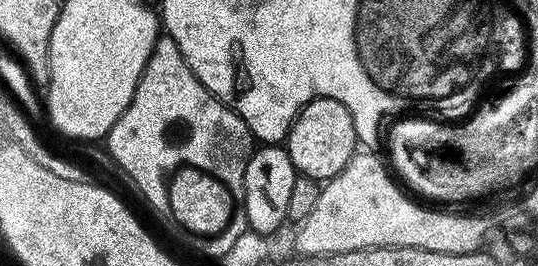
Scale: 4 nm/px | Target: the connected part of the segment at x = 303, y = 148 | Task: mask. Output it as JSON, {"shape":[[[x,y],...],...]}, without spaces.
{"shape":[[[312,99],[297,113],[287,136],[287,150],[298,173],[318,181],[334,179],[359,151],[355,121],[347,105],[334,99]]]}

